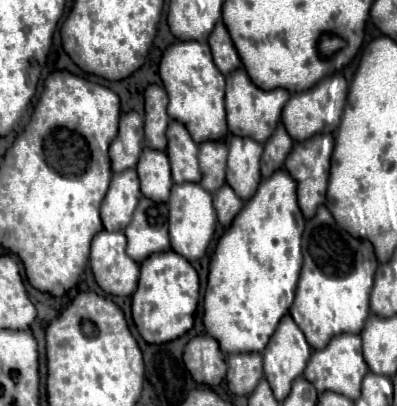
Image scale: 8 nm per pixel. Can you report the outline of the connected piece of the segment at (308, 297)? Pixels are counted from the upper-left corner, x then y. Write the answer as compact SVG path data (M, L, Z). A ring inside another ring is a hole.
M320 206L316 216L306 222L302 256L304 264L296 288L296 300L290 308L290 316L304 332L308 344L314 350L322 350L336 334L360 334L370 314L370 292L378 268L378 260L372 254L372 248L344 232L332 220L328 208Z

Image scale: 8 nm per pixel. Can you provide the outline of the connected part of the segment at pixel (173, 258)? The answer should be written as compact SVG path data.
M160 252L140 264L140 284L132 296L132 316L148 344L164 344L184 336L194 326L194 312L200 298L200 280L184 256Z

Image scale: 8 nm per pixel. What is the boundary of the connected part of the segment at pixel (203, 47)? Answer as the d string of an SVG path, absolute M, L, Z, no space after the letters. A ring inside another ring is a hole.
M178 42L166 48L162 62L160 62L160 78L168 92L168 116L184 124L196 140L196 144L202 144L204 140L228 140L228 122L226 122L226 110L224 110L224 90L226 80L224 74L216 68L212 60L210 46L206 42Z

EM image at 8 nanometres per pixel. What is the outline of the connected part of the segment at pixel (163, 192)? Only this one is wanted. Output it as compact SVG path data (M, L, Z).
M144 148L136 172L140 176L140 190L146 198L156 202L168 202L172 176L170 176L170 162L166 152Z

